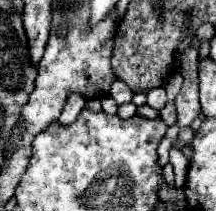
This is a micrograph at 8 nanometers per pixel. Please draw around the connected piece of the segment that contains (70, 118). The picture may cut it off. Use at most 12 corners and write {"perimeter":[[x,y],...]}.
{"perimeter":[[71,95],[57,119],[59,125],[71,125],[83,111],[81,95]]}

